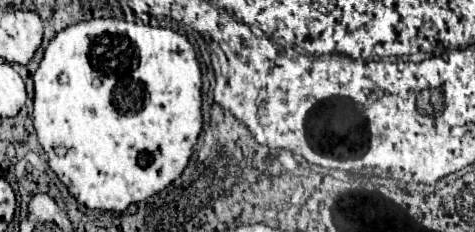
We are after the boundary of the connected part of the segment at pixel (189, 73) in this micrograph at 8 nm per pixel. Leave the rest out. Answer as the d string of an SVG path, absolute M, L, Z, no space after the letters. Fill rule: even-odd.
M92 18L88 22L72 24L50 40L32 80L34 80L34 112L32 112L34 130L38 134L38 142L42 144L44 152L48 154L48 164L54 170L54 174L58 176L58 180L70 190L70 194L80 204L84 204L86 208L92 208L92 210L122 212L130 204L142 202L142 200L150 198L152 194L158 194L160 190L164 190L186 168L186 164L194 152L198 134L202 132L202 96L200 96L202 74L200 74L200 66L196 60L196 52L186 36L172 32L170 28L152 28L146 24L136 24L135 20L128 22L128 20L118 20L118 18Z

